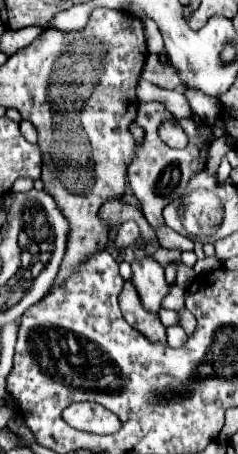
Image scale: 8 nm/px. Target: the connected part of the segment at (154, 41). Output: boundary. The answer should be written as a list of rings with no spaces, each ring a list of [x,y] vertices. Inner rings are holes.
[[[143,19],[143,25],[145,29],[149,31],[149,51],[151,53],[157,53],[157,51],[163,51],[163,37],[161,37],[161,31],[157,29],[157,25],[153,25],[155,21],[151,19]]]

